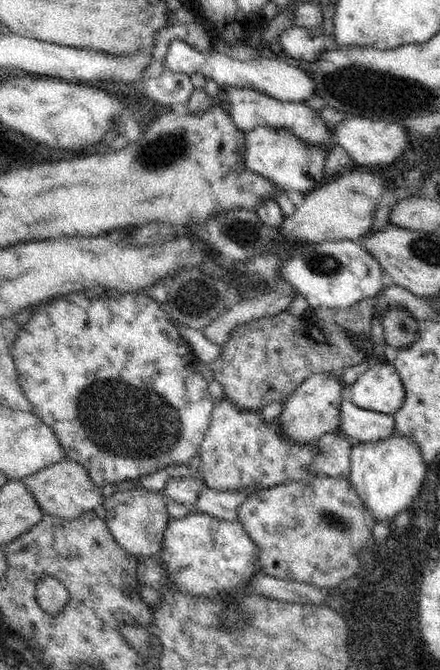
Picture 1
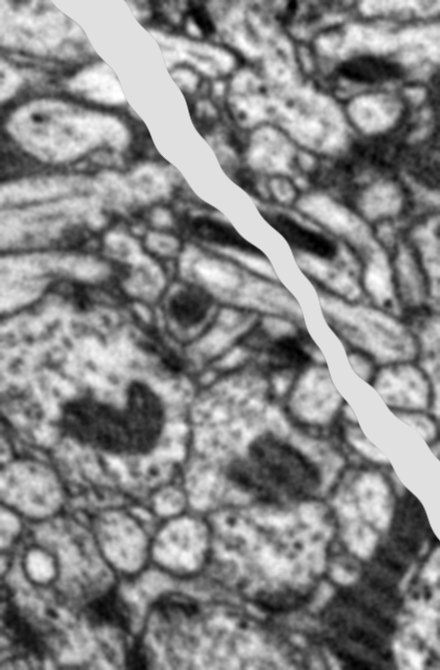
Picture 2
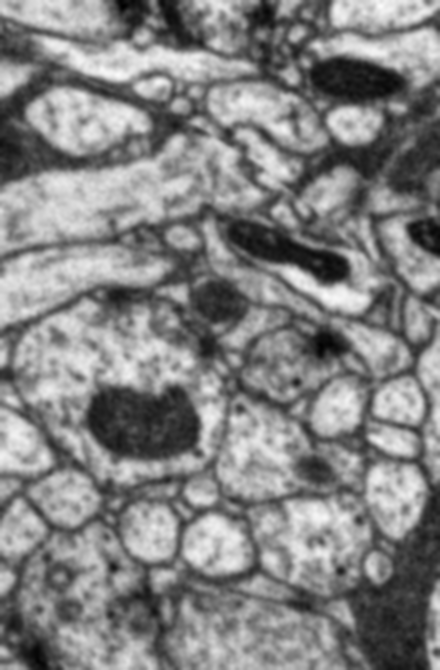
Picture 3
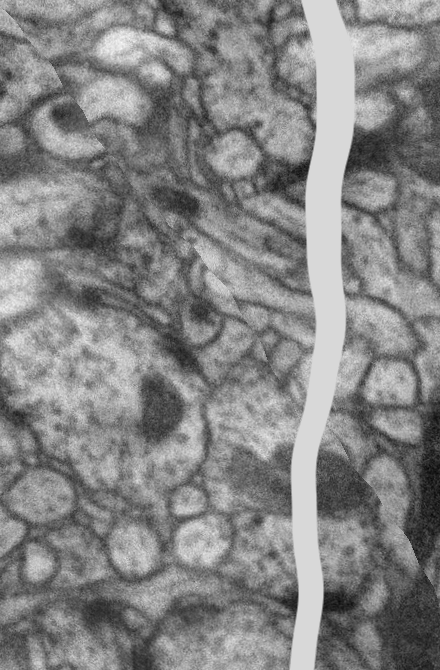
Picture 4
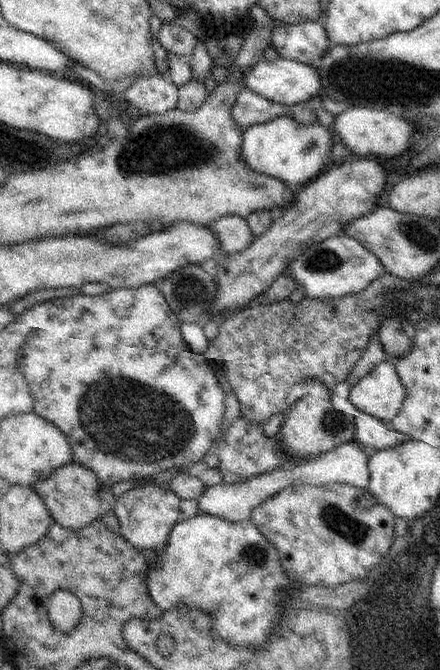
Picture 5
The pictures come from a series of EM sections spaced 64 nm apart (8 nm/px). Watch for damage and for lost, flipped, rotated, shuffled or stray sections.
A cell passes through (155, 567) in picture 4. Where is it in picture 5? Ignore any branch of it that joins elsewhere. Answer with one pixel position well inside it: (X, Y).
(146, 515)

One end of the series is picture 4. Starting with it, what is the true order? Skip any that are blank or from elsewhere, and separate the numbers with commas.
4, 2, 3, 1, 5

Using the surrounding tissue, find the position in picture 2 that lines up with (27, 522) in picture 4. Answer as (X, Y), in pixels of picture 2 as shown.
(18, 514)

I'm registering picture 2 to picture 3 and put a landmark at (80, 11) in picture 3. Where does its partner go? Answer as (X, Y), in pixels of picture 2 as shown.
(71, 37)

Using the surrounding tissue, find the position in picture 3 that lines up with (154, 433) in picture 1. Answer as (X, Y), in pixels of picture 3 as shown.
(168, 437)

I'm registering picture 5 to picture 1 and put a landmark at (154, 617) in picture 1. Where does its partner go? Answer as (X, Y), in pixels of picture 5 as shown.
(164, 613)

